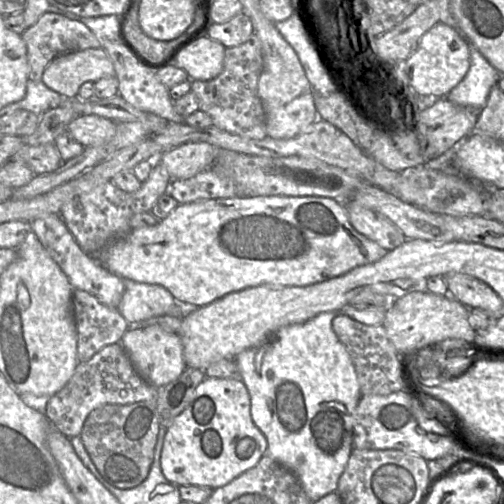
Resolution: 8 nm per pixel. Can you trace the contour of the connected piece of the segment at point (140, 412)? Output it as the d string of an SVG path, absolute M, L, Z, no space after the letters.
M155 403L106 404L87 417L82 442L101 476L119 489L132 489L148 476L160 430Z

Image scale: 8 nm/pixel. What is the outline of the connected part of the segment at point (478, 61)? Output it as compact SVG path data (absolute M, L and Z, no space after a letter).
M469 43L470 68L463 80L446 96L452 103L481 110L490 90L502 76L486 58Z

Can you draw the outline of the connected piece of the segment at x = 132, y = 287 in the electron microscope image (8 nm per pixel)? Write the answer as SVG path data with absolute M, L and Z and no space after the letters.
M123 279L123 282L125 284L125 290L117 310L129 323L129 326L130 324L137 324L153 317L159 317L164 315L182 316L180 307L177 306L177 302L182 302L182 301L177 301L173 297L173 295L164 287L156 284L138 283L129 279Z

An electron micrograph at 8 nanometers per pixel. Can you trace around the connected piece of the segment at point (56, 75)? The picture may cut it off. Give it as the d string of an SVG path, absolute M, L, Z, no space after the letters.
M89 48L65 53L54 58L45 68L42 82L65 99L73 99L85 82L115 76L115 69L106 51Z

